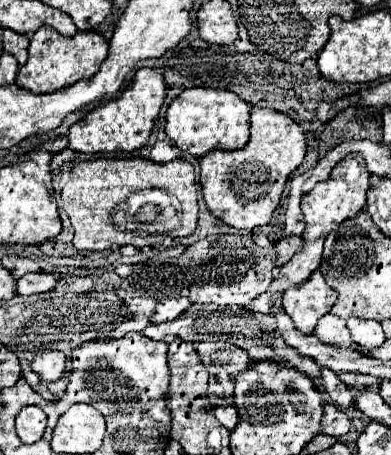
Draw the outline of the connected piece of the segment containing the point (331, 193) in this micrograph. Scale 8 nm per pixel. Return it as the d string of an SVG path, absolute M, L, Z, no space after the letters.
M350 154L332 170L330 180L326 180L324 184L318 184L312 192L304 194L304 200L302 200L302 212L306 218L306 230L302 234L304 248L288 264L284 264L280 268L280 276L278 276L278 278L286 278L286 290L292 286L300 286L302 282L306 282L312 276L312 272L320 266L322 246L324 246L326 236L334 228L338 228L340 222L356 216L366 206L368 188L370 188L370 172L366 170L362 156Z

